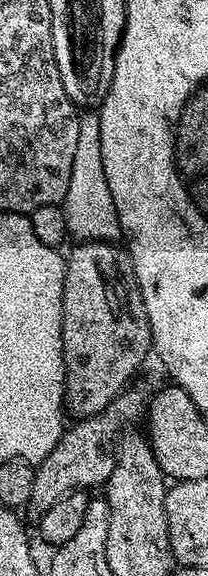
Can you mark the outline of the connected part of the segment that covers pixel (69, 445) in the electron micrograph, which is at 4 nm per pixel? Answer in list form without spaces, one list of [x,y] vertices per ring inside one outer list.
[[[128,388],[119,397],[114,398],[100,414],[79,418],[72,426],[70,423],[64,429],[61,440],[57,440],[57,448],[53,448],[53,452],[49,452],[49,456],[45,456],[45,460],[41,460],[34,467],[30,509],[35,509],[36,515],[41,516],[53,503],[67,494],[72,494],[74,490],[87,492],[90,491],[90,486],[102,487],[106,484],[109,476],[113,476],[117,457],[113,443],[124,431],[131,428],[126,426],[133,425],[138,418],[140,421],[144,414],[145,394],[143,398],[141,391]]]

